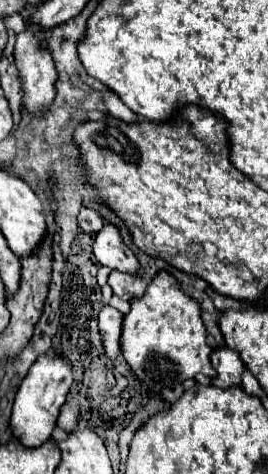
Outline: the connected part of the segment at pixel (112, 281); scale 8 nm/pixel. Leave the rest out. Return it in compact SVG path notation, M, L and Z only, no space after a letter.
M111 271L109 275L109 285L115 295L119 295L125 301L131 301L133 297L141 297L145 293L145 279L139 275L127 275L121 271Z

